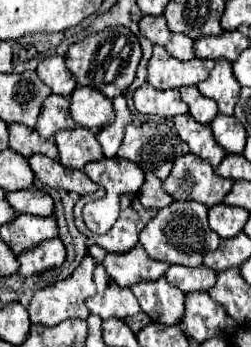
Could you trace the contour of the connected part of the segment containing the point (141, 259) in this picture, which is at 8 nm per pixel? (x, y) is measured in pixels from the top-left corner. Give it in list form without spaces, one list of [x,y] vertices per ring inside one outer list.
[[[98,244],[90,246],[90,256],[94,256],[96,262],[104,264],[106,272],[118,286],[130,288],[132,284],[138,284],[142,280],[158,280],[166,274],[168,264],[152,260],[142,244],[136,244],[130,252],[126,254],[116,254],[116,252],[106,252]]]

